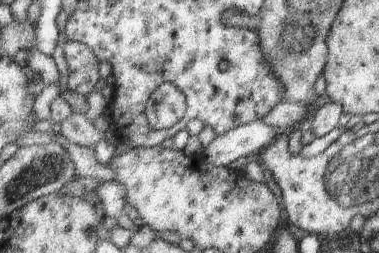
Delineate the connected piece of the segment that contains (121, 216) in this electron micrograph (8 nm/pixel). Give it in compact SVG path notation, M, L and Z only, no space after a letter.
M103 181L95 190L91 190L89 194L95 194L101 201L104 216L113 218L117 225L124 229L134 227L132 221L123 212L125 204L125 188L121 188L121 184L115 184L115 181Z

